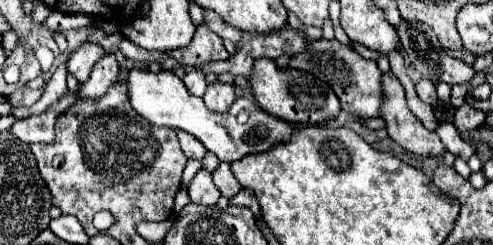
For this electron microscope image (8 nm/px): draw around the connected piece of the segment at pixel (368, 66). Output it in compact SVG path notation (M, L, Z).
M337 39L311 41L305 53L293 55L293 59L289 61L289 67L305 69L305 71L313 73L315 77L319 77L323 83L327 83L339 97L341 109L347 111L349 115L379 117L379 109L381 109L381 101L383 101L383 89L381 89L383 73L379 71L375 61L363 59L357 51L339 43Z

